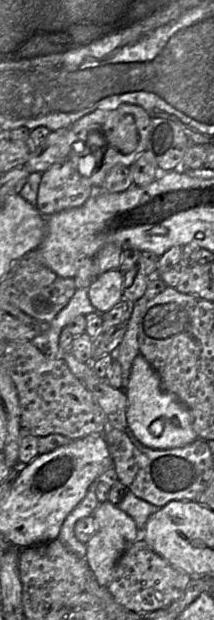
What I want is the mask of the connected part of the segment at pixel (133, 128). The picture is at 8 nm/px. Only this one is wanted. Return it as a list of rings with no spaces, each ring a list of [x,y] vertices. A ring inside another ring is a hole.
[[[122,104],[113,110],[97,109],[70,126],[71,150],[67,160],[100,191],[104,179],[116,165],[129,167],[148,148],[151,117],[138,105]]]

